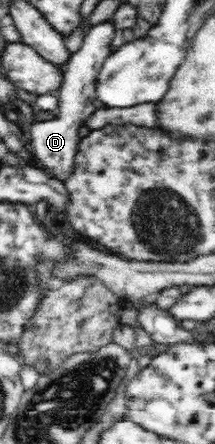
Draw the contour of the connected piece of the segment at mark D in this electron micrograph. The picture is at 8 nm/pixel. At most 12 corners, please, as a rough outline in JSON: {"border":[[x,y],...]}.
{"border":[[112,21],[92,25],[71,53],[57,119],[33,122],[36,158],[65,182],[78,130],[100,105],[96,79]]}

